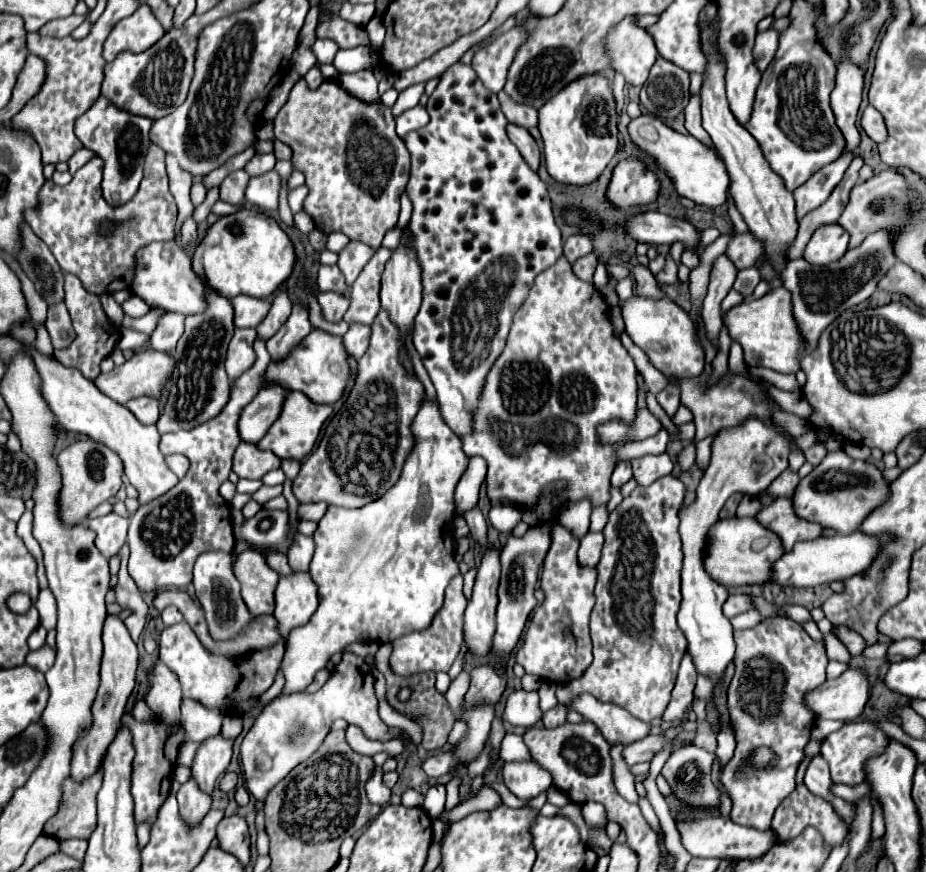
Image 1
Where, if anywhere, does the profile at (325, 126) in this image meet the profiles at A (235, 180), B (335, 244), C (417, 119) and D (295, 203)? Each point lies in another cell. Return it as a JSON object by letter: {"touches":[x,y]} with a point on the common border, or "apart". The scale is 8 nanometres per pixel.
{"A":"apart","B":{"touches":[341,233]},"C":{"touches":[396,131]},"D":{"touches":[307,195]}}

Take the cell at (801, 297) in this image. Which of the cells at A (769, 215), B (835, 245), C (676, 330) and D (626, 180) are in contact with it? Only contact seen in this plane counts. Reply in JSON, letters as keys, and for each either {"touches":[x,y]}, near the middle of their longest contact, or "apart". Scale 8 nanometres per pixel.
{"A":{"touches":[784,267]},"B":{"touches":[825,264]},"C":"apart","D":"apart"}

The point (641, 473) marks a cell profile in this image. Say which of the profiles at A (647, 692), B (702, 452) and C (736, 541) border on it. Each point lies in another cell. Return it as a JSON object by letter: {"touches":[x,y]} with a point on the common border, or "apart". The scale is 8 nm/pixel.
{"A":{"touches":[654,481]},"B":"apart","C":"apart"}

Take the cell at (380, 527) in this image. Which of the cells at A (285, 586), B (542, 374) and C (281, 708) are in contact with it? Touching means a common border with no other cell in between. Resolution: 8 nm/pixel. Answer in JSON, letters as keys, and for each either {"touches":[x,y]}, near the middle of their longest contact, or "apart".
{"A":{"touches":[317,606]},"B":{"touches":[463,448]},"C":{"touches":[291,693]}}

